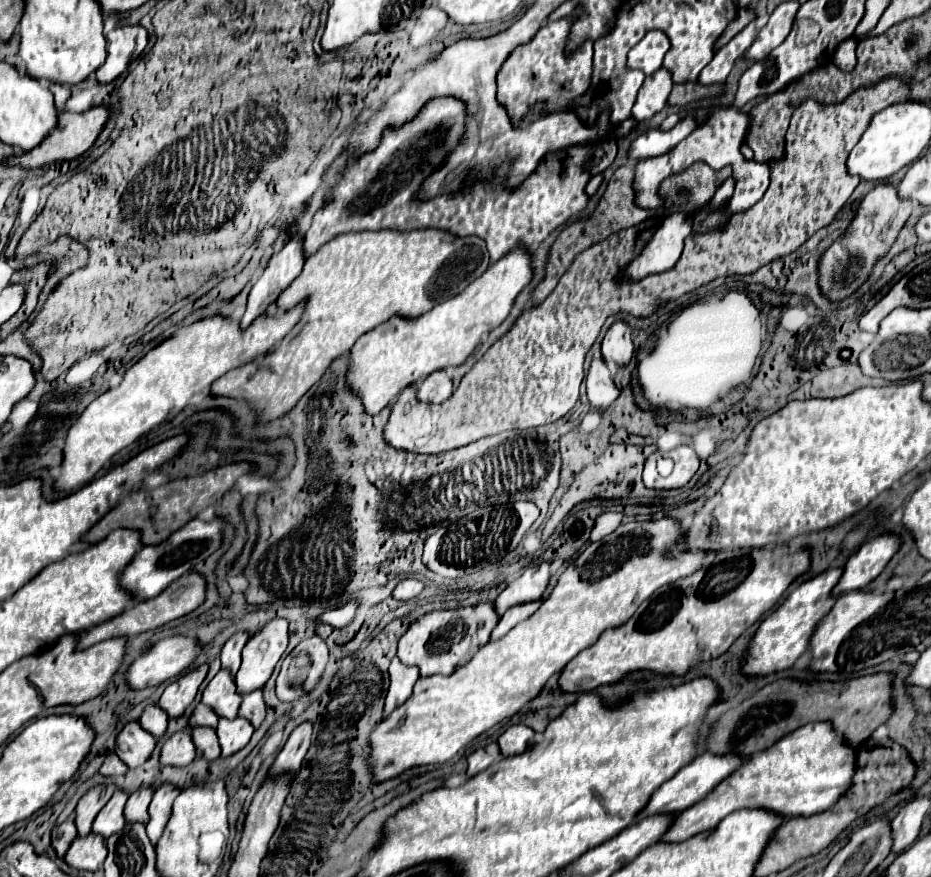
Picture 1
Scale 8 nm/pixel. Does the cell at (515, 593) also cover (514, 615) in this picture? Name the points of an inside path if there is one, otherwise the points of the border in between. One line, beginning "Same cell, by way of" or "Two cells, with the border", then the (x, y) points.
Two cells, with the border (500, 616), (502, 616), (510, 607), (514, 607), (514, 605), (541, 600)

